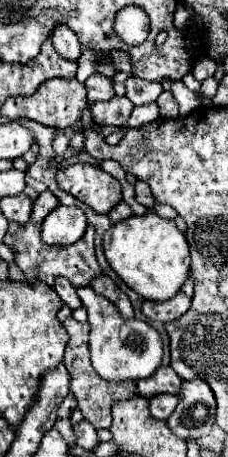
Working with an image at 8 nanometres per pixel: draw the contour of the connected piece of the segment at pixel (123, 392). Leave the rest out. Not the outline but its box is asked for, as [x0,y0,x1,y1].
[64,317,136,429]

